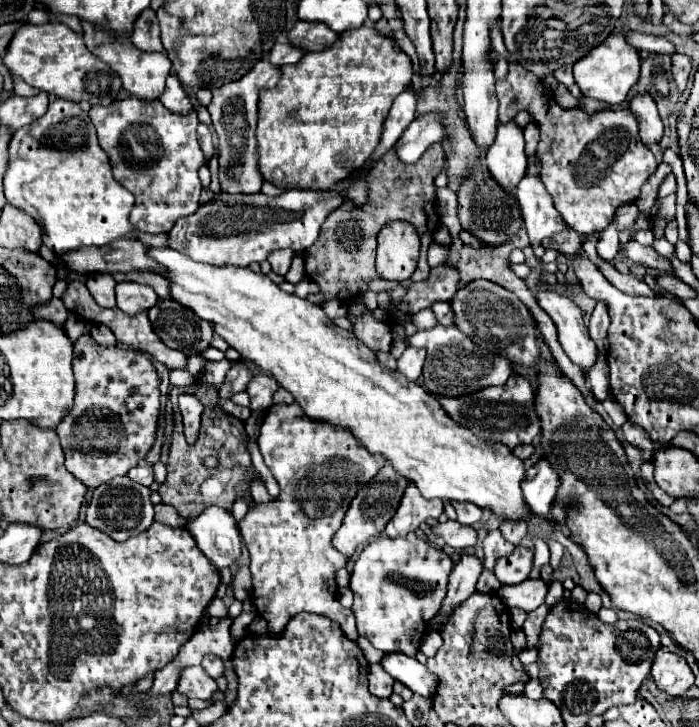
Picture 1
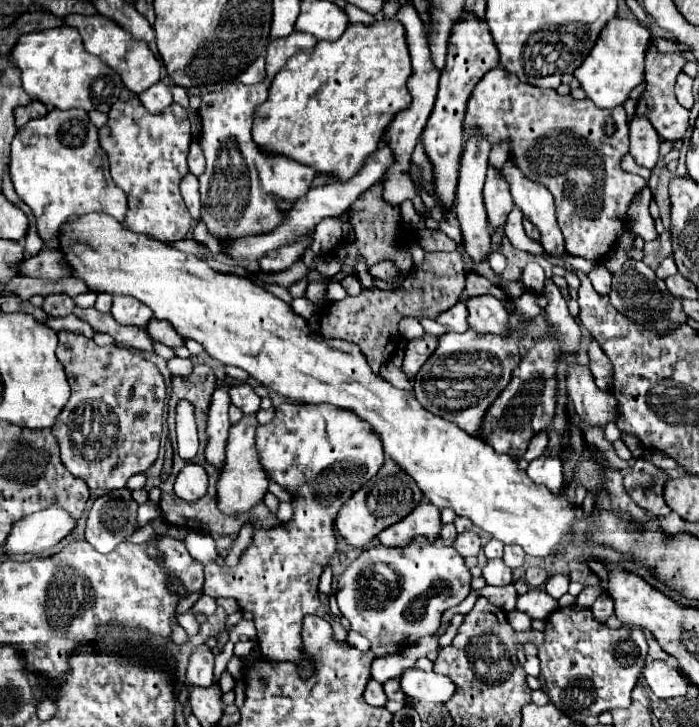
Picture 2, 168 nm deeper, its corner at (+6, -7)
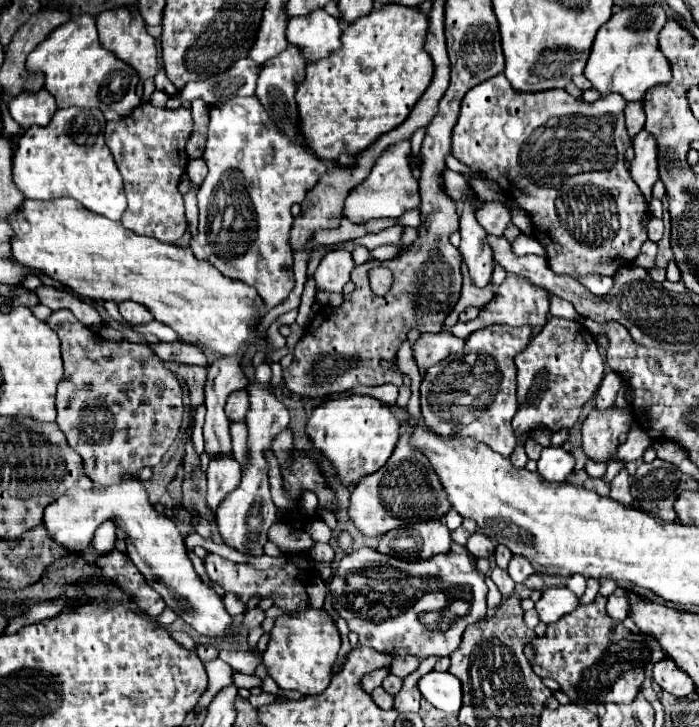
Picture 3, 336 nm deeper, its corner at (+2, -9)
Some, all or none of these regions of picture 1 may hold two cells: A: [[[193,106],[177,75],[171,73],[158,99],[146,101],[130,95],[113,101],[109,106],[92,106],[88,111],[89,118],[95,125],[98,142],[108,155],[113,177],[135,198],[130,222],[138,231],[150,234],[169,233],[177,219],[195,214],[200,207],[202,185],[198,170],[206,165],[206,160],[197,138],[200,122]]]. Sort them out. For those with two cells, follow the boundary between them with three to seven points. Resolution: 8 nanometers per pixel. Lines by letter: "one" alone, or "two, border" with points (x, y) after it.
A: two, border (157, 99), (173, 112), (186, 113), (194, 109)

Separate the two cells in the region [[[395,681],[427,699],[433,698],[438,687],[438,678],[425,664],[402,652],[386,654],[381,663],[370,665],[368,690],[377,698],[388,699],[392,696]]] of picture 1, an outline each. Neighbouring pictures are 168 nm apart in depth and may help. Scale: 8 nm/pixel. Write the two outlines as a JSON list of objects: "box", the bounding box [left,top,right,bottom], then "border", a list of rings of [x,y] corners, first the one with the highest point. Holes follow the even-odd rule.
[{"box":[381,652,438,699],"border":[[[402,652],[386,654],[381,666],[385,669],[385,673],[405,684],[414,694],[432,699],[434,691],[437,691],[438,678],[434,677],[427,666],[415,657],[407,656]]]},{"box":[368,663,395,698],"border":[[[381,663],[370,665],[368,690],[371,694],[377,696],[377,698],[390,698],[395,681],[389,673],[385,673],[385,669],[382,669]]]}]

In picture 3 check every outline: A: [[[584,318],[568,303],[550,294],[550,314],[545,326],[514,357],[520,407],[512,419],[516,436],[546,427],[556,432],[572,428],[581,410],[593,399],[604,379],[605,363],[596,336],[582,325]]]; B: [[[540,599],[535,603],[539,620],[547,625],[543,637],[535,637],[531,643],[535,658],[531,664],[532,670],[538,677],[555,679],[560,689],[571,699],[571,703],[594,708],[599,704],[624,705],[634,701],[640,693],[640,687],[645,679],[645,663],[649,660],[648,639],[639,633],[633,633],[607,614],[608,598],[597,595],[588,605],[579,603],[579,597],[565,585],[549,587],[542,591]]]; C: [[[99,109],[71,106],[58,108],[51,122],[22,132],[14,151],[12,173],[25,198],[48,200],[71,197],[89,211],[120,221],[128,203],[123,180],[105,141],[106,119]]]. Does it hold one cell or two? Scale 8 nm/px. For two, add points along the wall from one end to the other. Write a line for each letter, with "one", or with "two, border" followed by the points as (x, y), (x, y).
A: two, border (549, 316), (560, 316), (578, 321), (581, 324)
B: two, border (580, 604), (563, 614), (547, 625)
C: one

